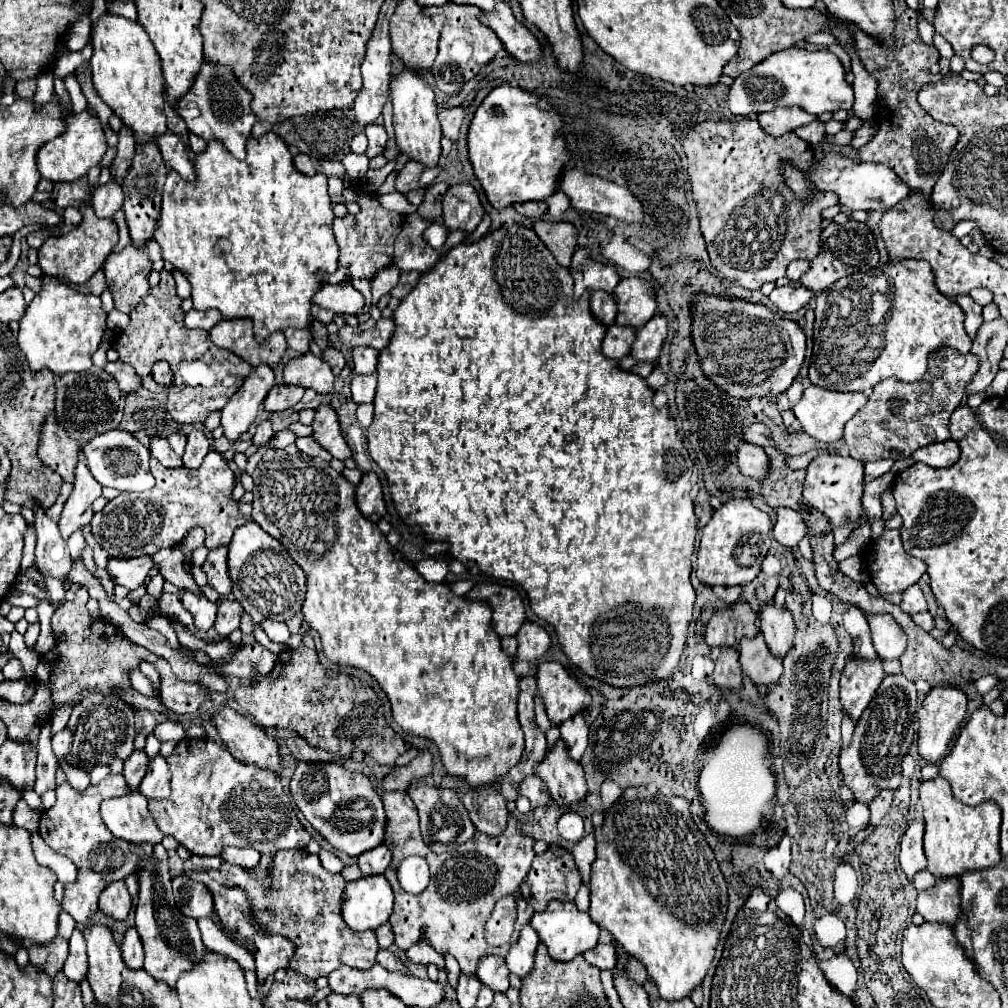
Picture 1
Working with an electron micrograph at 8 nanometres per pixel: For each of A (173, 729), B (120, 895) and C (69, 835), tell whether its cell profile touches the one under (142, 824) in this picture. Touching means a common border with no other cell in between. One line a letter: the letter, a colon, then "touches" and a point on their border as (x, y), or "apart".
A: apart
B: apart
C: touches (109, 828)

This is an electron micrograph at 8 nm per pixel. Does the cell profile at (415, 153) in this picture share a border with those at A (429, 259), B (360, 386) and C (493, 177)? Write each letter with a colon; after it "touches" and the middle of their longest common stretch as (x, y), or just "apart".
A: apart
B: apart
C: apart

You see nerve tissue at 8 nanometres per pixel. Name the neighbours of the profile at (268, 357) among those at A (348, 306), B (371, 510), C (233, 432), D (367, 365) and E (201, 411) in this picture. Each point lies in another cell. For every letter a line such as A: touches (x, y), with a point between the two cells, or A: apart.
A: apart
B: apart
C: touches (265, 364)
D: apart
E: touches (228, 351)

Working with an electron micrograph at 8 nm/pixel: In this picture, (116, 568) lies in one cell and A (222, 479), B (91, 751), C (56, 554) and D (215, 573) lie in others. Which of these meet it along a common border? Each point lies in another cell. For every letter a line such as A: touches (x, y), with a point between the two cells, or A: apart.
A: touches (129, 557)
B: apart
C: apart
D: apart

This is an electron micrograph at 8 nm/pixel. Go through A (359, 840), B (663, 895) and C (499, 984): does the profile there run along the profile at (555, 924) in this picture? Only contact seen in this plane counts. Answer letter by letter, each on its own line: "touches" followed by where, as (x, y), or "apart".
A: apart
B: touches (593, 920)
C: apart

